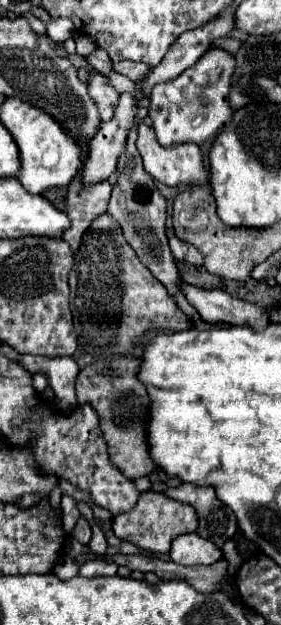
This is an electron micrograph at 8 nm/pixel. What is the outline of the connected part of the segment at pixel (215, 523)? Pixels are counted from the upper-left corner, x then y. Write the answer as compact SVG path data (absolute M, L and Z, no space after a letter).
M156 472L149 474L148 477L152 484L151 490L163 493L173 500L191 504L197 510L197 534L201 538L207 538L217 548L223 548L223 544L237 534L237 520L233 512L217 500L211 486L201 488L193 484L181 484L177 488L171 488Z

